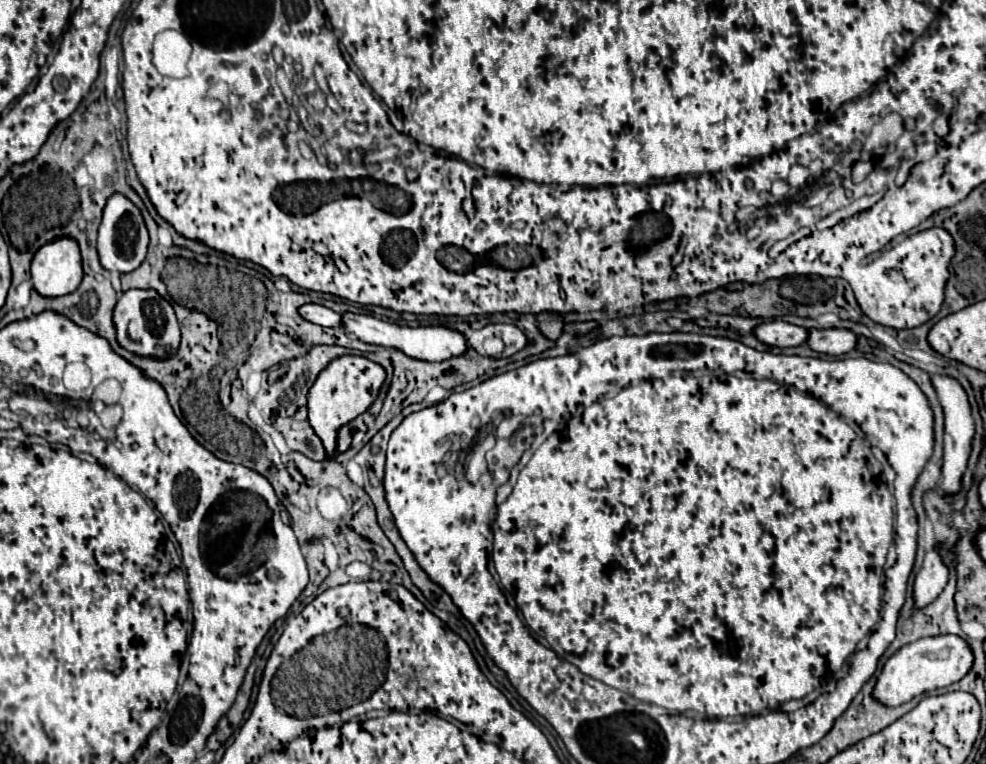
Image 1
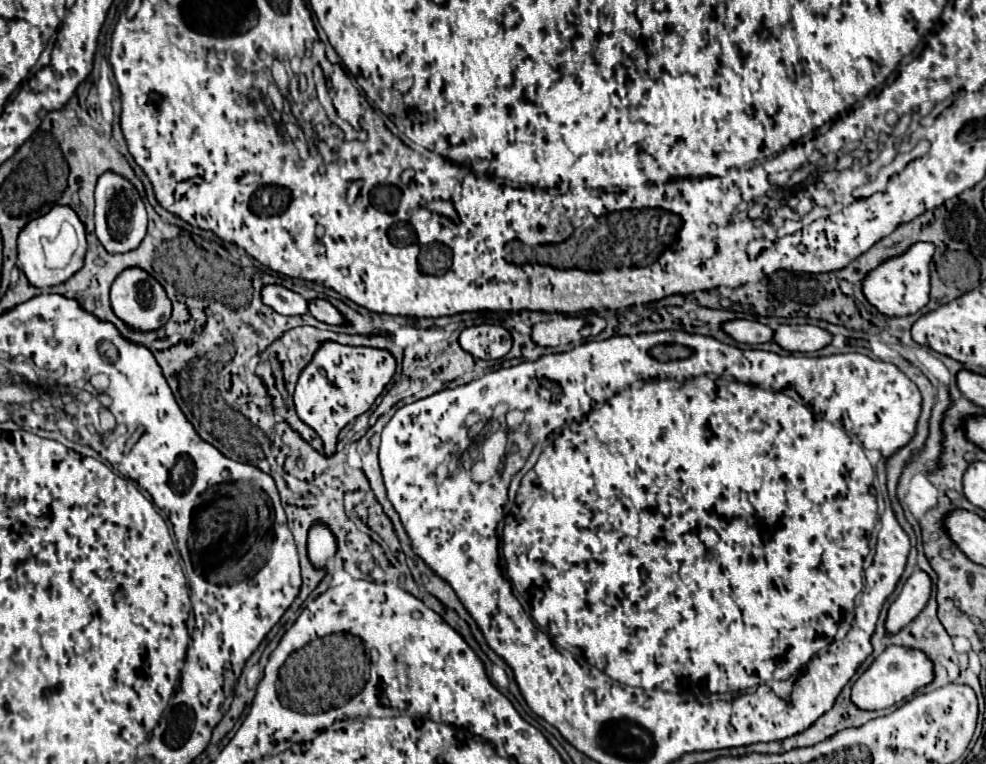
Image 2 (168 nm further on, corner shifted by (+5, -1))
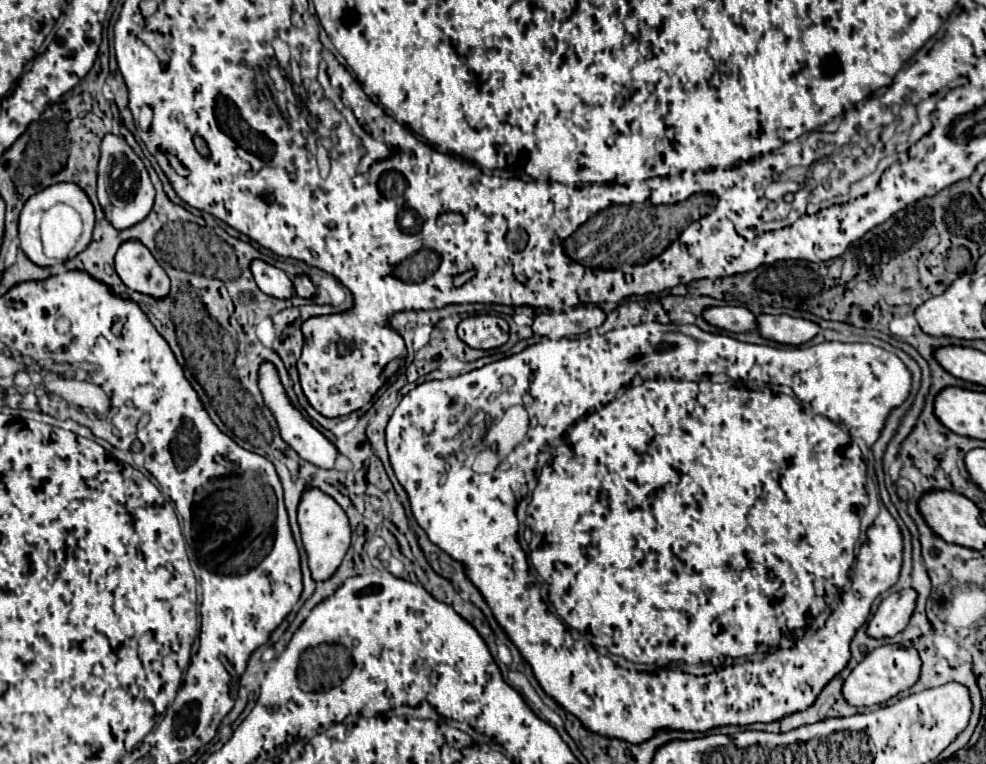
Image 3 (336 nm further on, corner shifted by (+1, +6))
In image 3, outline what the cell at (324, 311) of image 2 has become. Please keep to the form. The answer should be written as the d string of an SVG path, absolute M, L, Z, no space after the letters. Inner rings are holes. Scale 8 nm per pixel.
M299 275L299 277L295 277L293 283L295 283L295 293L297 293L299 297L303 297L303 299L311 299L311 297L317 295L317 289L315 289L315 285L311 283L309 277Z

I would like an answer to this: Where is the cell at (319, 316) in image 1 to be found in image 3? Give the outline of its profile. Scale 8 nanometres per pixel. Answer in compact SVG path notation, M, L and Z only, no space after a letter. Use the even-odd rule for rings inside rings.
M259 259L251 263L251 271L253 271L253 277L257 281L257 287L263 293L277 297L277 299L283 299L283 301L287 301L295 295L293 281L285 271L277 269L265 261L259 261Z

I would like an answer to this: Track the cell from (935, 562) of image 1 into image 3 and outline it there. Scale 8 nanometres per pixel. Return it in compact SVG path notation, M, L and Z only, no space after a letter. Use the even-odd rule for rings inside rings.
M907 587L899 593L885 597L877 613L869 621L867 633L875 639L895 637L911 621L911 615L915 611L915 601L917 601L917 591L913 587Z

